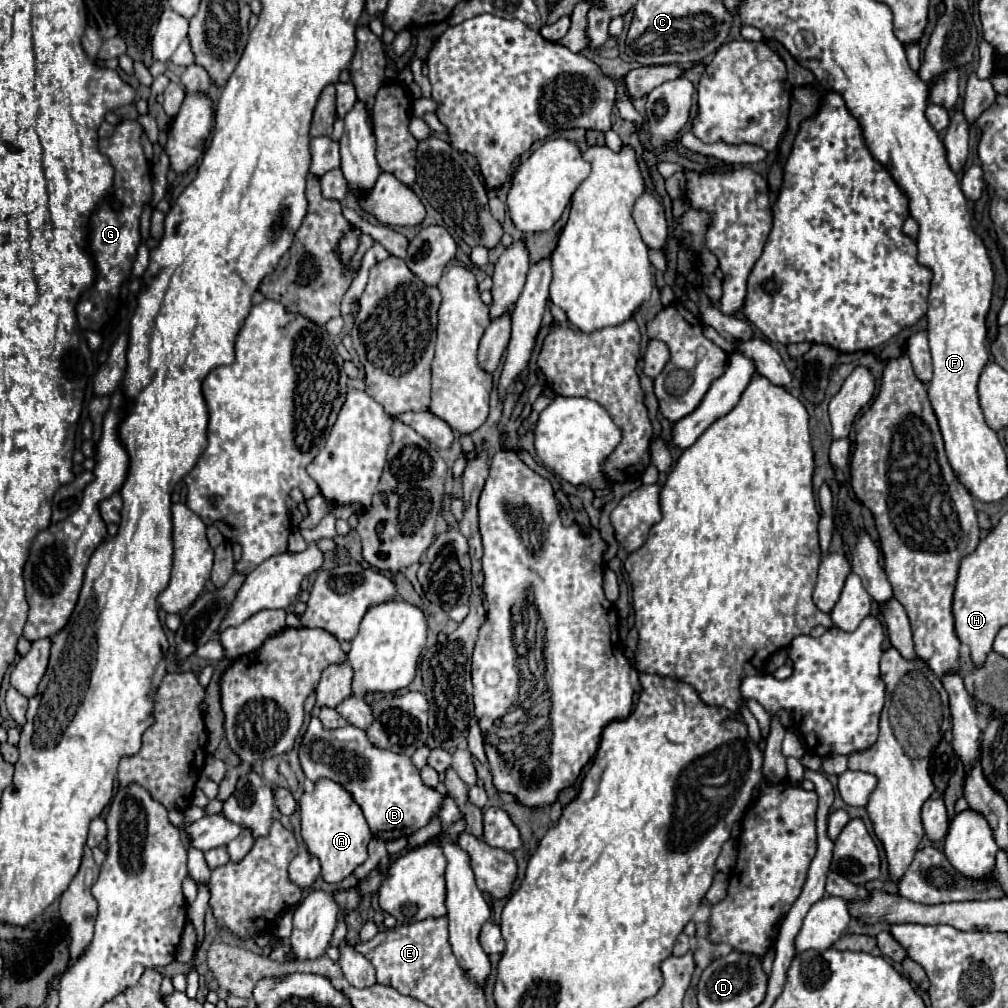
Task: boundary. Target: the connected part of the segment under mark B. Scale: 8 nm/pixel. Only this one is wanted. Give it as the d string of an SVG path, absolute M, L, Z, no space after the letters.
M313 717L307 733L303 735L299 759L307 779L331 779L351 793L355 803L363 809L375 839L393 841L399 837L411 837L433 817L441 821L441 827L451 825L451 821L459 821L459 817L463 817L449 795L443 795L423 783L419 769L409 757L403 757L403 753L391 753L389 749L375 749L375 745L367 741L367 733L353 725L329 731L323 729L319 717Z

